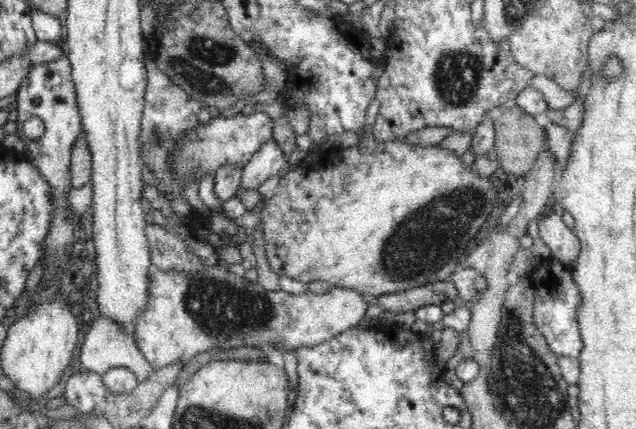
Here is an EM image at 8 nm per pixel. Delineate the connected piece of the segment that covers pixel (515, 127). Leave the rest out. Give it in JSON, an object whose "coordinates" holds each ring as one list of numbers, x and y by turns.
{"coordinates":[[518,106,503,110,502,114,494,121,495,128,494,149,497,153,500,166,510,175,511,179,525,176,530,172,530,166,536,162,538,154,546,150,546,129,541,127,534,116,527,114]]}

